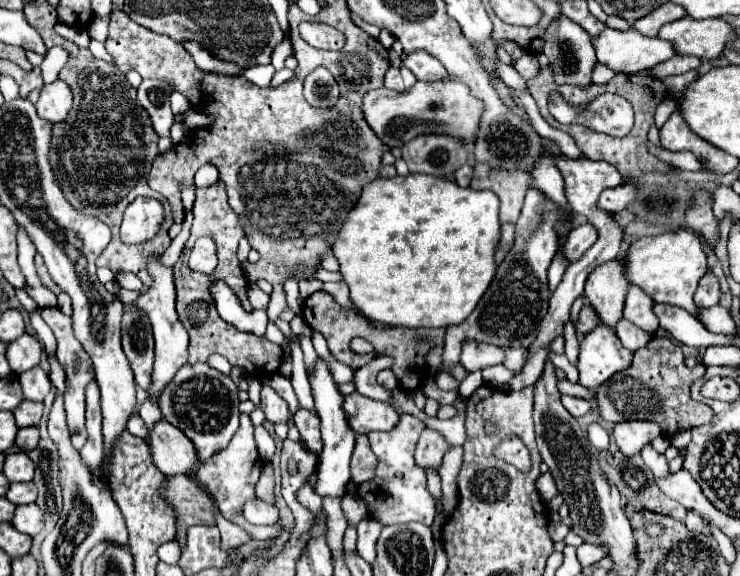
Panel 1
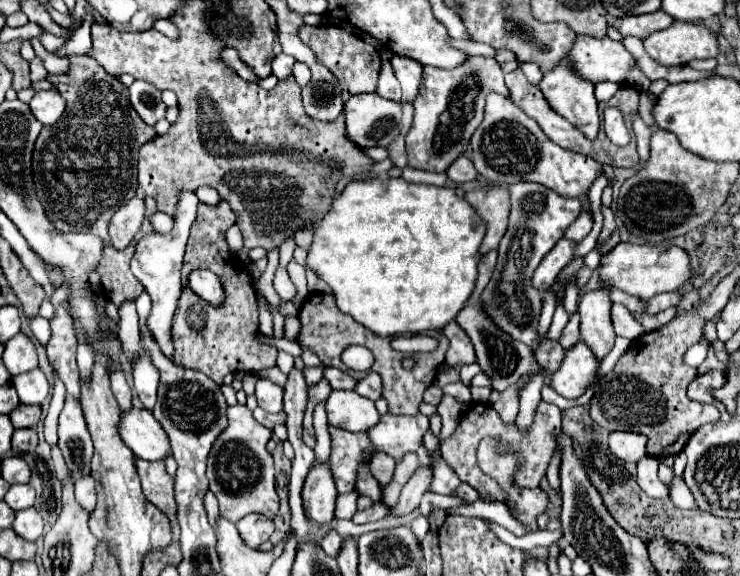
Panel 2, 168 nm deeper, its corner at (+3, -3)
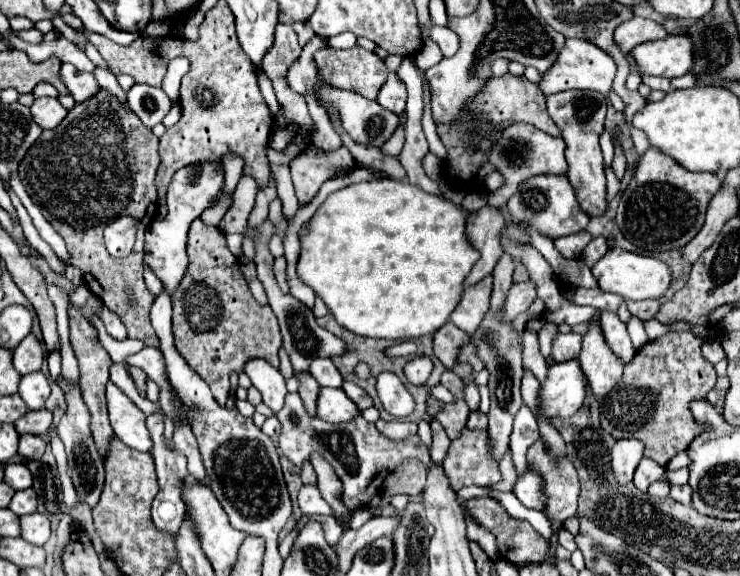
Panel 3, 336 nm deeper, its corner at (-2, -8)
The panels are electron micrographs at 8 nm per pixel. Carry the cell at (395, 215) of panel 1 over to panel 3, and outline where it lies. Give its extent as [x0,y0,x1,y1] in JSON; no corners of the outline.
[297,178,479,340]

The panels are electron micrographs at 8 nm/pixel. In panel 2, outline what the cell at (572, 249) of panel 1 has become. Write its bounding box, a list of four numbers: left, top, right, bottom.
[532,239,576,291]

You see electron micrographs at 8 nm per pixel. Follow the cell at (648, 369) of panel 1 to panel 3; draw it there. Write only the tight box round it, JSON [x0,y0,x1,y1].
[599,332,717,466]

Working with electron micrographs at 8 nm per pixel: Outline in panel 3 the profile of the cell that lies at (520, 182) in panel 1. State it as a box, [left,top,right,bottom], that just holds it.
[465,206,507,286]

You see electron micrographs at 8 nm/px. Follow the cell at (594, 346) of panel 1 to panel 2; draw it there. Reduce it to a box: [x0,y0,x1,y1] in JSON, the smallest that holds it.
[548,341,600,399]

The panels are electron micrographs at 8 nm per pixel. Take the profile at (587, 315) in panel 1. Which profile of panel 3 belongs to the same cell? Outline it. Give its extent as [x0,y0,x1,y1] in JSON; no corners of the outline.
[553,332,581,362]

